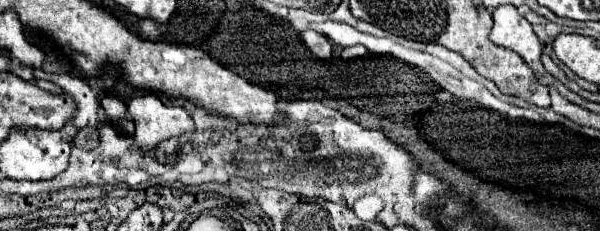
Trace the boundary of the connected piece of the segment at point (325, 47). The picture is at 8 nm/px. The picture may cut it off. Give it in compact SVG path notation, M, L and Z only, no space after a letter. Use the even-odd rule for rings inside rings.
M307 29L302 33L302 39L306 47L318 59L329 60L332 57L332 45L324 35L316 33L313 29Z

